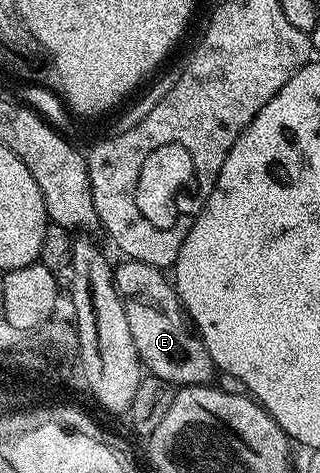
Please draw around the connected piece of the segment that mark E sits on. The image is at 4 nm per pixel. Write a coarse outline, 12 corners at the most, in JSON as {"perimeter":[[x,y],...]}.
{"perimeter":[[140,260],[113,268],[152,376],[211,384],[217,369],[174,283]]}

